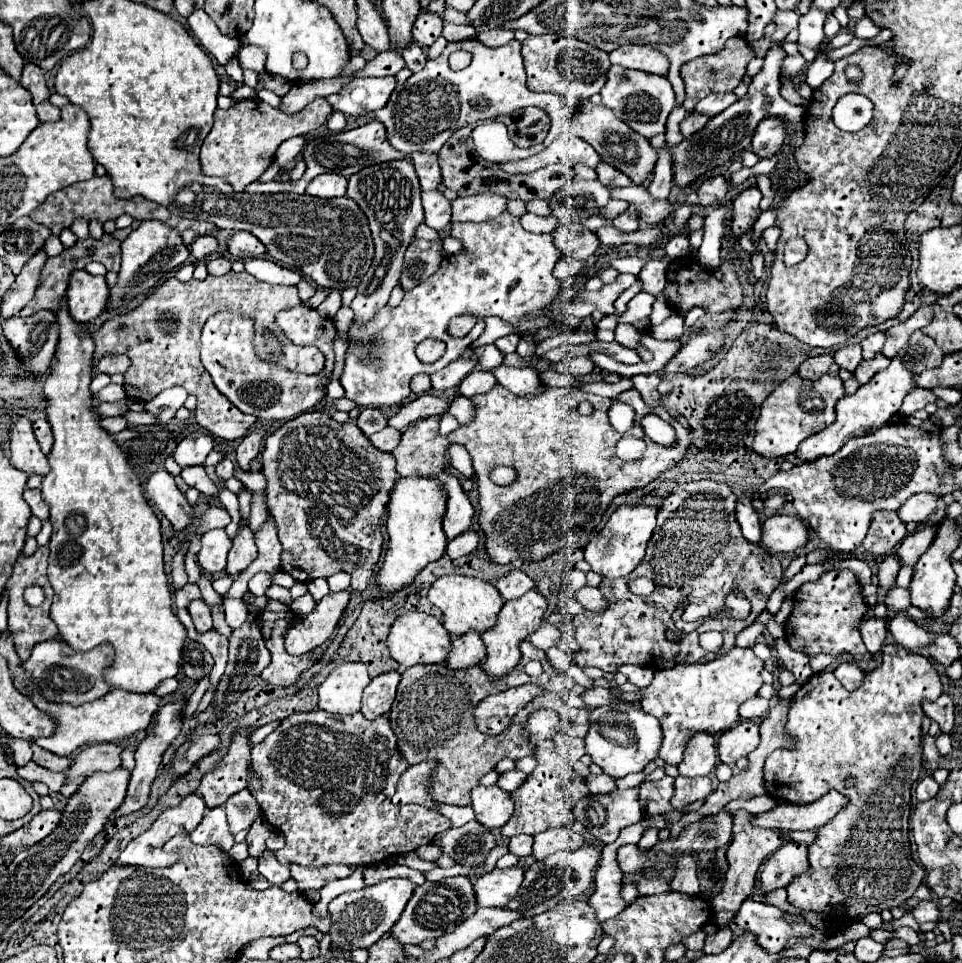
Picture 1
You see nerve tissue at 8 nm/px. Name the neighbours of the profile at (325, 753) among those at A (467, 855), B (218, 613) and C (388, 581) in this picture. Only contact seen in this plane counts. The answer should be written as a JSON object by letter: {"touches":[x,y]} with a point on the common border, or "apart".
{"A":{"touches":[440,833]},"B":"apart","C":"apart"}

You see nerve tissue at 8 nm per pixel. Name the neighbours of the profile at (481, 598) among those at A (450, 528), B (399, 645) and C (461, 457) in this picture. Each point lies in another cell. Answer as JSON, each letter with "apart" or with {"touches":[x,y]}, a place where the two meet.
{"A":"apart","B":{"touches":[445,627]},"C":"apart"}

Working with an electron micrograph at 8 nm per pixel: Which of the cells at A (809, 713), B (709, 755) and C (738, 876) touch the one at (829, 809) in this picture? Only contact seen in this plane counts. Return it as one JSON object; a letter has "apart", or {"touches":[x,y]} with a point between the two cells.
{"A":{"touches":[817,799]},"B":"apart","C":{"touches":[765,828]}}

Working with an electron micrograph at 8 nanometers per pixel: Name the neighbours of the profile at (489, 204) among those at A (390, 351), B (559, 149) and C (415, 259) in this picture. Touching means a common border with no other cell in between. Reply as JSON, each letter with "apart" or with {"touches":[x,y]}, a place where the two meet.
{"A":{"touches":[479,221]},"B":"apart","C":"apart"}

